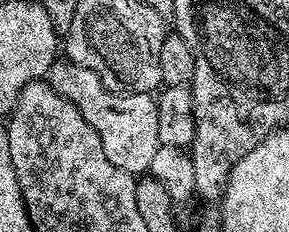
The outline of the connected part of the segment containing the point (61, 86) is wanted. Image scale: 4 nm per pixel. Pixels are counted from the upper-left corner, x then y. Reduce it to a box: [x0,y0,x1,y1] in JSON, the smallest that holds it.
[46,60,161,176]

